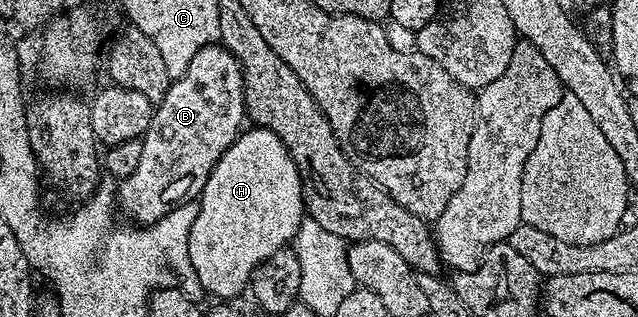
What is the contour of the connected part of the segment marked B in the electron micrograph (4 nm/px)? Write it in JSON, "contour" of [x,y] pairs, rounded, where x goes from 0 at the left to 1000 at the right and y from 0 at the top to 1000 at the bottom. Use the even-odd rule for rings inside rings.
{"contour":[[[348,139],[315,148],[296,189],[290,230],[270,252],[257,306],[241,334],[234,401],[221,435],[224,461],[215,539],[185,574],[185,669],[193,669],[205,694],[201,700],[213,713],[235,716],[266,672],[273,650],[310,625],[335,521],[382,404],[381,382],[381,227],[371,186]]]}

